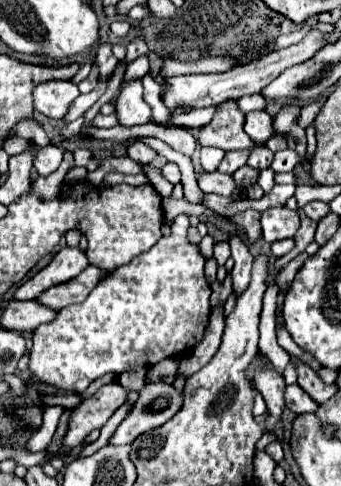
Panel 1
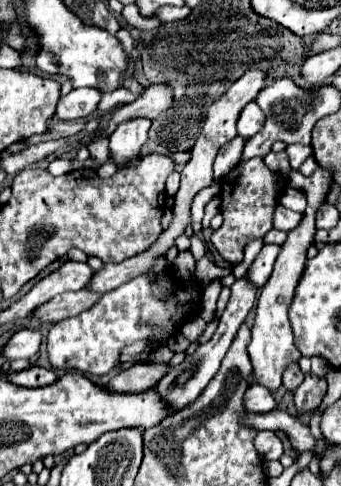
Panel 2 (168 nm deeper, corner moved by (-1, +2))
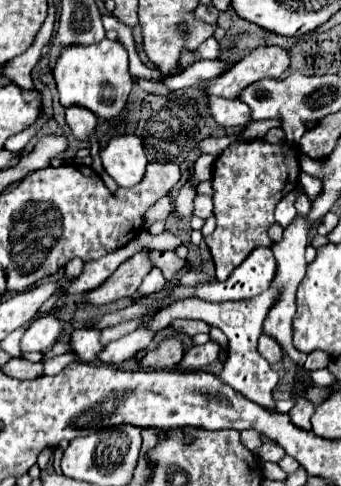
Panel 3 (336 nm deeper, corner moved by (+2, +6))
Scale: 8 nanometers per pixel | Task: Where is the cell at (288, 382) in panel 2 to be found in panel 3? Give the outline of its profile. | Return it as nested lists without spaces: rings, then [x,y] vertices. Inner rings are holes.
[[[260,335],[258,351],[260,351],[260,355],[262,355],[266,361],[270,361],[270,365],[278,365],[278,363],[282,363],[282,361],[284,361],[282,349],[280,349],[280,345],[278,345],[272,337]]]

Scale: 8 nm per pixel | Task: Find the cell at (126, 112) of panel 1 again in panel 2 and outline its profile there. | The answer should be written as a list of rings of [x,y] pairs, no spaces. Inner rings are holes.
[[[127,121],[115,129],[115,133],[109,137],[109,159],[115,165],[125,165],[139,157],[139,151],[143,143],[147,141],[147,131],[151,127],[151,121]]]

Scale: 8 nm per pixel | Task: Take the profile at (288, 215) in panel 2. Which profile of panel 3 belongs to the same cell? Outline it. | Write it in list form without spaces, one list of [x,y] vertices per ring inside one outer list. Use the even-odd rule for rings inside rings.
[[[292,191],[276,205],[276,223],[280,223],[282,227],[288,227],[292,223],[292,219],[296,217],[294,201],[296,201],[296,193]]]

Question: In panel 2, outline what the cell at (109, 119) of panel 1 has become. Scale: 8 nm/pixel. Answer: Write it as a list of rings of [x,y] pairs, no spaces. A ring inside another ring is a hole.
[[[59,121],[54,127],[48,128],[48,130],[42,135],[34,135],[30,137],[26,143],[28,145],[36,145],[41,142],[49,140],[57,140],[60,138],[69,137],[77,134],[84,129],[86,122],[75,121],[75,122],[64,122]]]

